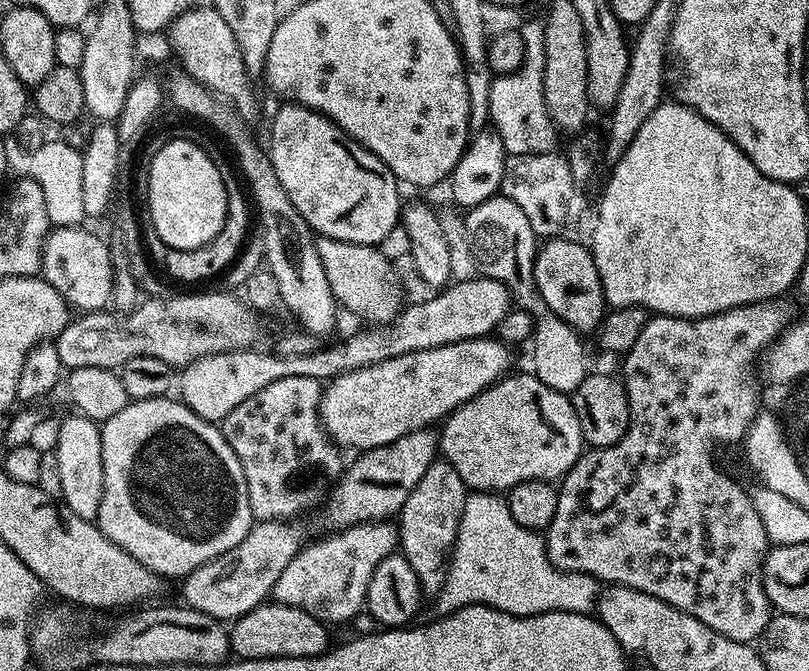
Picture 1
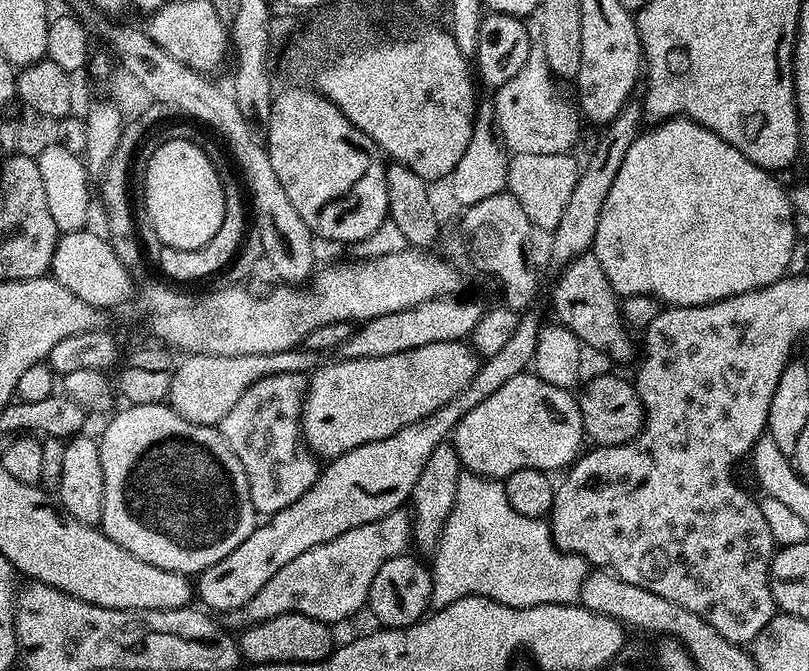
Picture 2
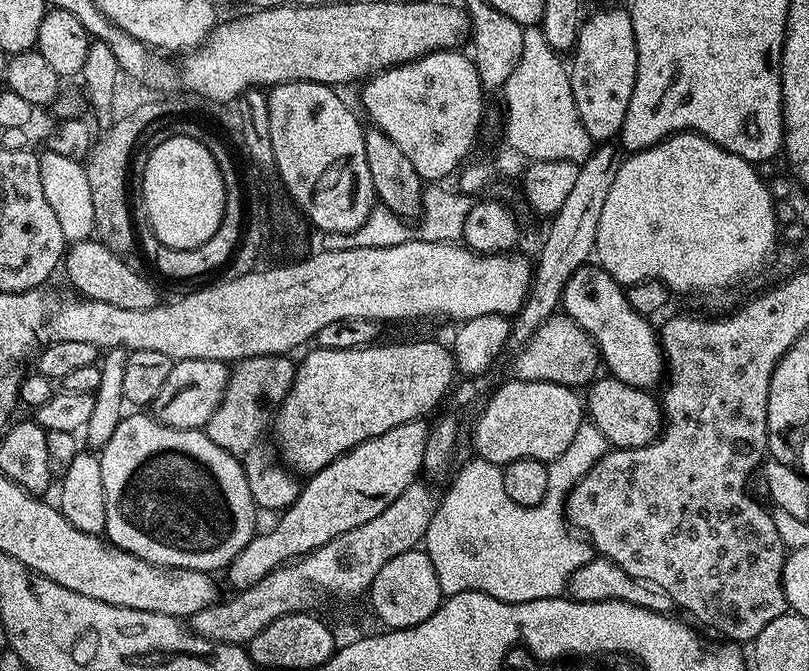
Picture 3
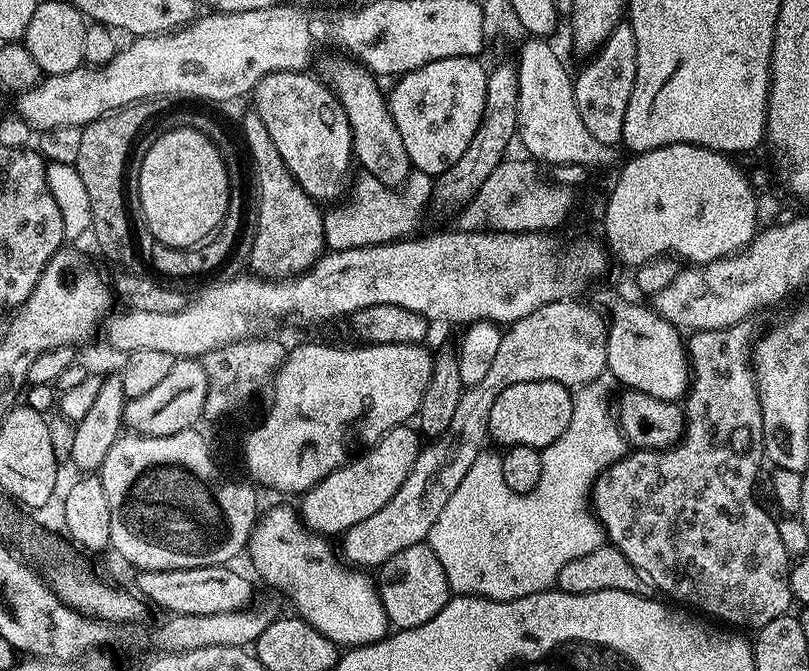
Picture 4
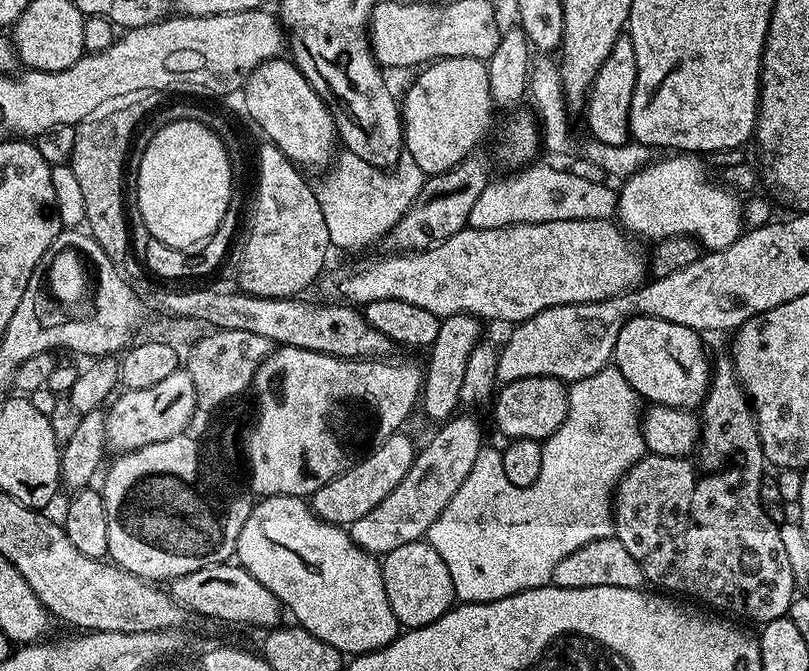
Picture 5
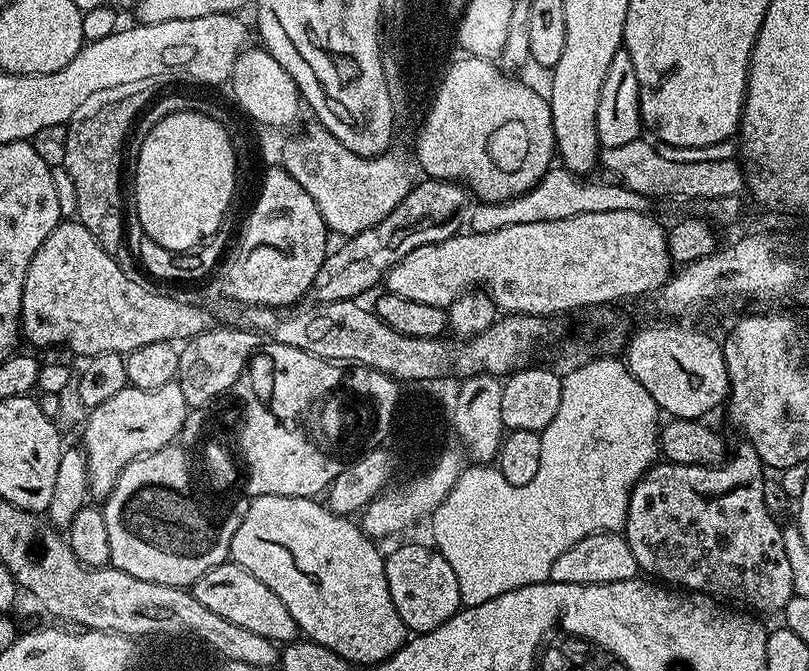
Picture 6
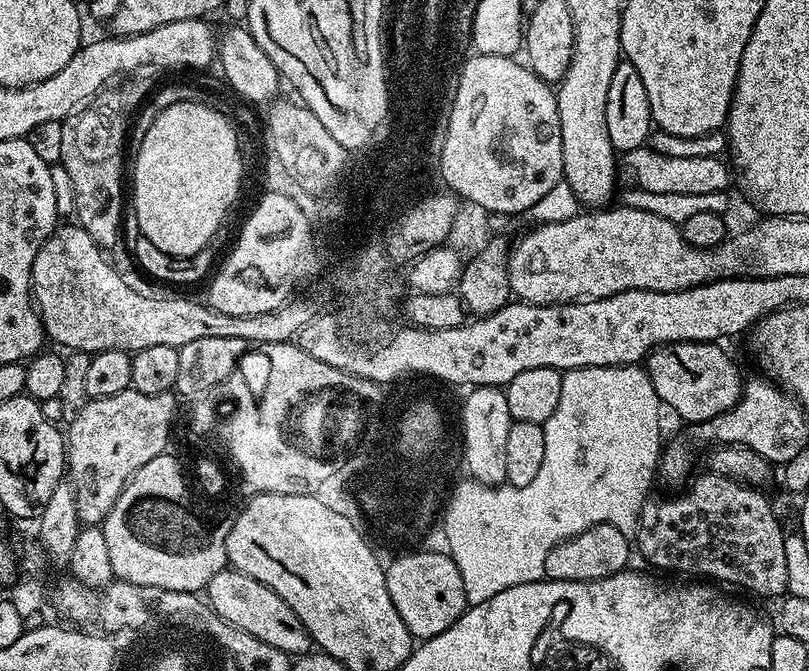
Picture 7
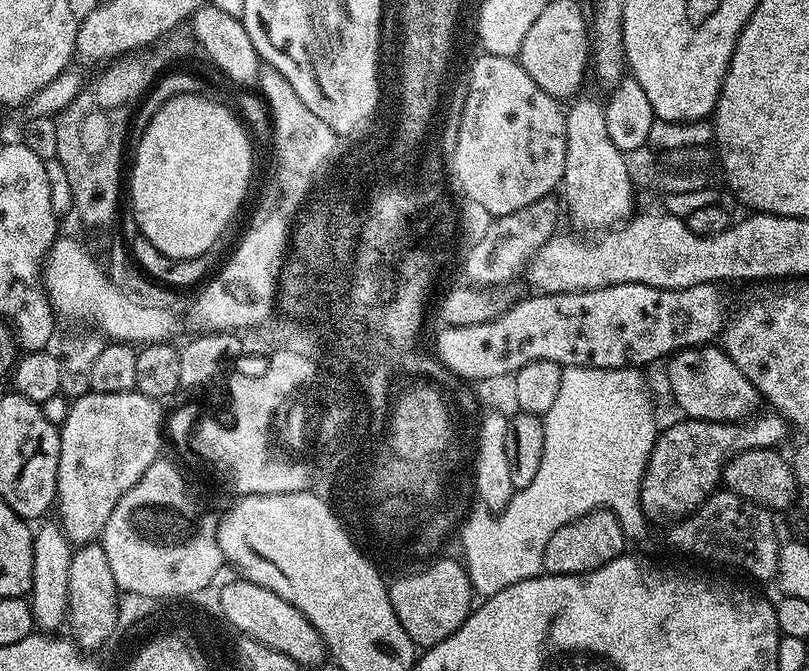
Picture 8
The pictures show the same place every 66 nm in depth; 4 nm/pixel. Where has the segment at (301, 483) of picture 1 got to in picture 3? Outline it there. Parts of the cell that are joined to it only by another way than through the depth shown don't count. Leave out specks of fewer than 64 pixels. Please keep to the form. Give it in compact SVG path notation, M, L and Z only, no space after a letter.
M277 354L250 356L239 361L231 369L218 410L214 410L214 414L202 429L210 438L210 442L222 446L222 450L230 453L243 466L252 501L260 510L289 508L298 498L302 487L297 473L287 464L278 462L277 449L274 444L272 449L271 442L264 437L275 425L276 414L288 397L288 391L292 389L296 377L296 364L292 359L291 355Z

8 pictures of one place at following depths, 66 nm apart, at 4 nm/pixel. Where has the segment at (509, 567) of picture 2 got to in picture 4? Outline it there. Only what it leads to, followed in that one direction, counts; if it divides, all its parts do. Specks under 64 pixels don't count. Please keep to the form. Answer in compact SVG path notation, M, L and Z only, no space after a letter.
M605 374L573 395L570 426L566 426L566 434L562 434L562 438L542 449L542 478L538 478L538 486L534 486L534 490L518 494L506 486L499 451L486 450L474 458L462 482L458 482L458 490L454 490L454 494L450 494L450 502L442 506L442 514L438 514L438 522L434 522L426 541L434 554L438 554L438 562L442 562L442 570L446 570L446 582L455 595L513 600L547 592L555 585L566 562L574 562L574 558L582 558L582 554L590 554L590 550L598 550L598 546L606 543L604 527L590 507L590 497L597 478L615 460L622 459L630 448L620 430L619 419L614 415L613 401L612 404L608 401L608 395L616 387L616 379Z

